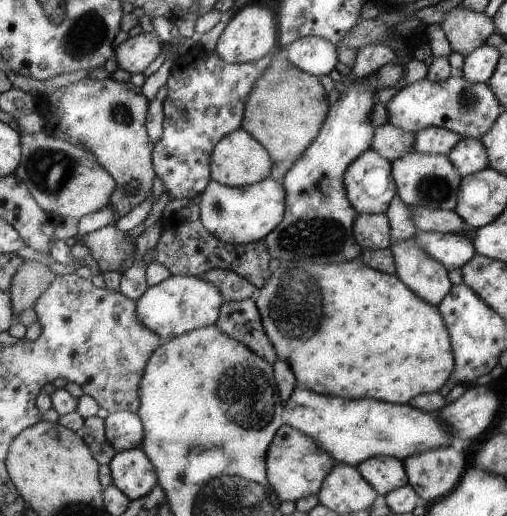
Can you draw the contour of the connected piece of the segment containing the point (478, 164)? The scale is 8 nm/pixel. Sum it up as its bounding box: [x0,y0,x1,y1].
[448,137,489,177]

